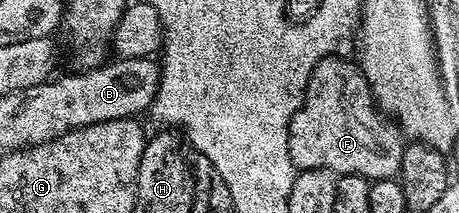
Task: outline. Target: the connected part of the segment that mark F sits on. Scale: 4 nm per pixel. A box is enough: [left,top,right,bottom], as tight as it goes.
[288,56,404,181]

